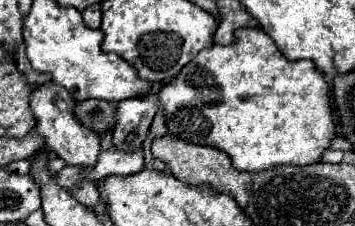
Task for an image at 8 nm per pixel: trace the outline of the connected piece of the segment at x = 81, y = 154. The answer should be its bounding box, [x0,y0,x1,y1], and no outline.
[31,82,101,168]

